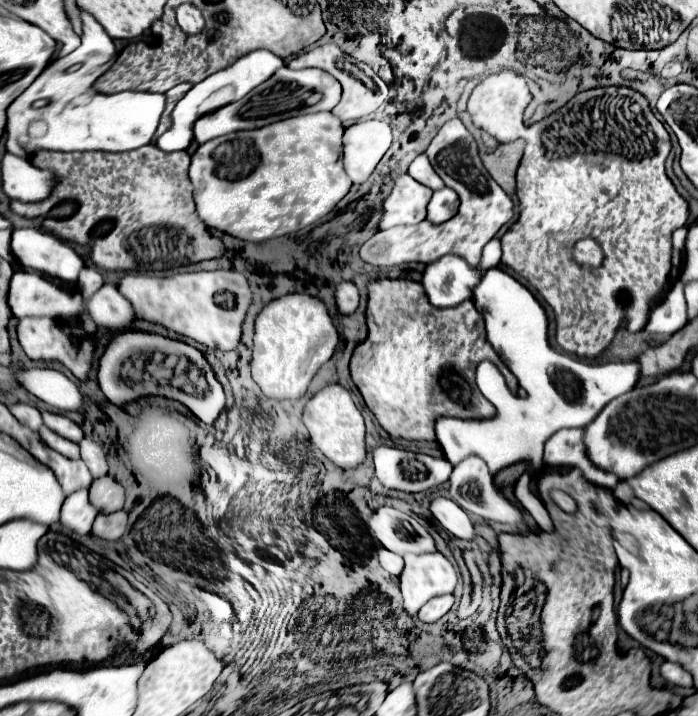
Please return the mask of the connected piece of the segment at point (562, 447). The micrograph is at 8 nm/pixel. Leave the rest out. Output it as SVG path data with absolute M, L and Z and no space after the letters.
M570 428L570 430L558 430L548 442L544 450L544 462L550 466L574 466L566 462L576 462L576 468L584 472L584 478L592 482L594 486L614 490L618 482L608 482L608 478L602 478L600 470L592 470L590 460L586 458L586 448L582 442L582 428Z

